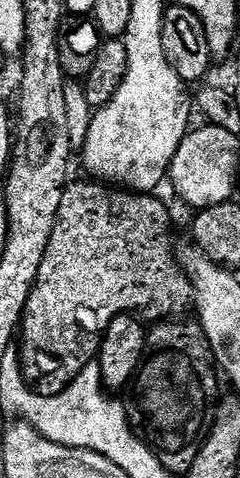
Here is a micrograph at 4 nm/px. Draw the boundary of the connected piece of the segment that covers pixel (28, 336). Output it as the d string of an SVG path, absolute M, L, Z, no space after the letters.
M72 181L61 196L53 236L45 248L45 260L41 260L41 272L25 304L17 335L23 377L34 394L46 398L60 394L96 357L97 339L119 314L171 320L186 315L183 313L193 306L192 284L173 250L171 254L171 214L166 204L147 192L128 192L86 181Z

